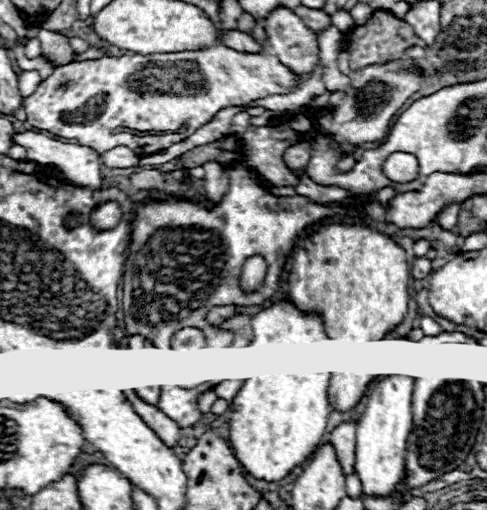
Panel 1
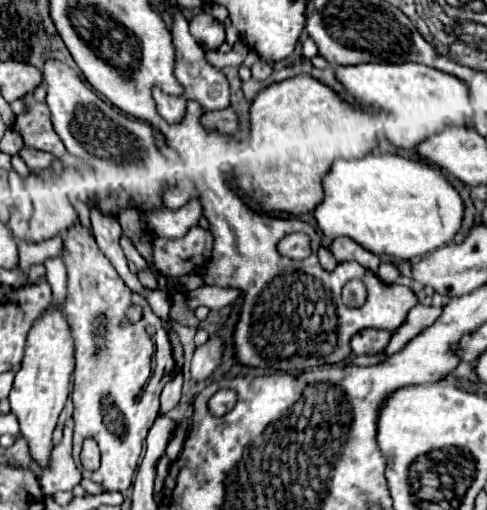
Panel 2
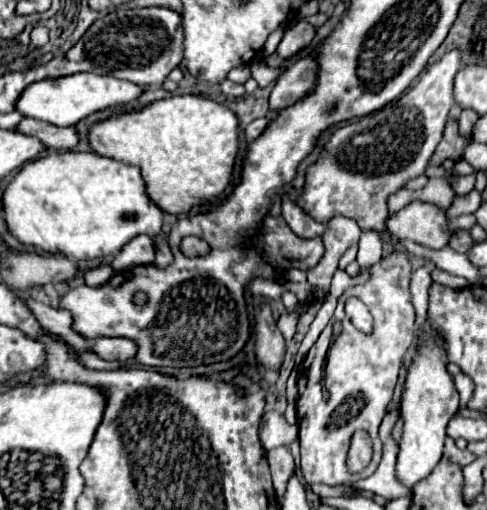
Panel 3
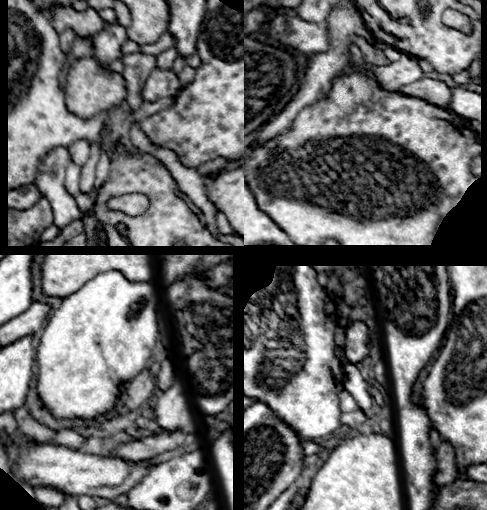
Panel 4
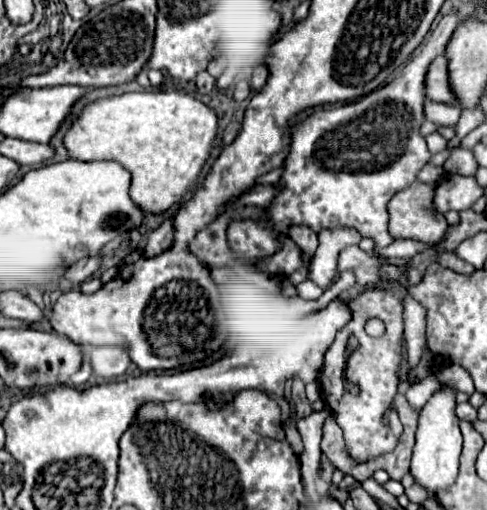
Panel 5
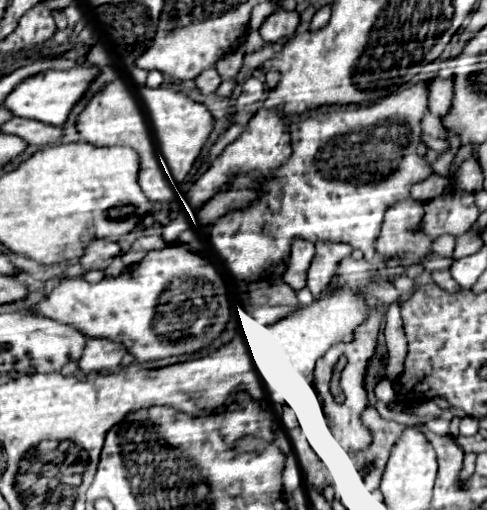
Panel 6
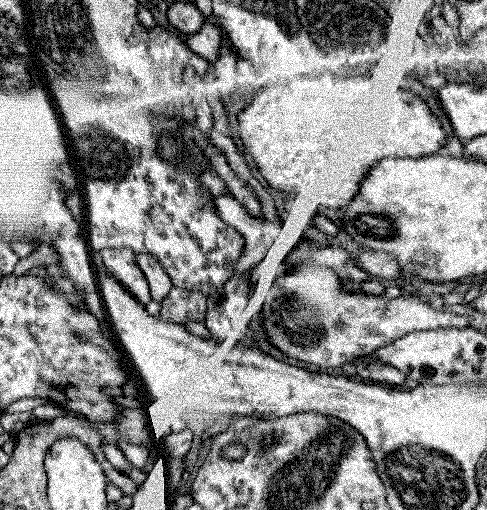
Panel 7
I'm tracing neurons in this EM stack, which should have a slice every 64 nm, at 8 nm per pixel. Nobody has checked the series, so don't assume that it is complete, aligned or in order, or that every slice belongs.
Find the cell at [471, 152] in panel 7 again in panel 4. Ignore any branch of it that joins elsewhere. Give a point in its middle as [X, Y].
[31, 320]

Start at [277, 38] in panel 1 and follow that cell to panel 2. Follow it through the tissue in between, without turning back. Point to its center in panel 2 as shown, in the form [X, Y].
[42, 211]

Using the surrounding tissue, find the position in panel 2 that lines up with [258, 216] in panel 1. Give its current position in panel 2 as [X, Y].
[237, 254]

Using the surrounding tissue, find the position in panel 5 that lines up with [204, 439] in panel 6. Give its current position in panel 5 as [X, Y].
[222, 438]

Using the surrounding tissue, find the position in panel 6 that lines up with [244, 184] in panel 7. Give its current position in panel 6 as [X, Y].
[196, 183]

